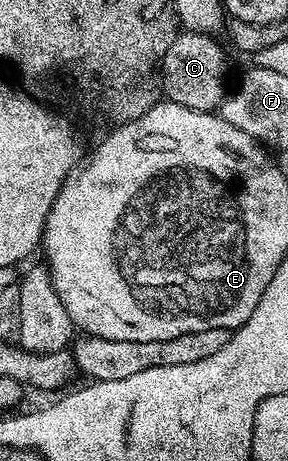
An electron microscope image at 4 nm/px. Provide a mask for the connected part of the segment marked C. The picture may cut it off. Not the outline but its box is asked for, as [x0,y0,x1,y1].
[162,33,224,112]

